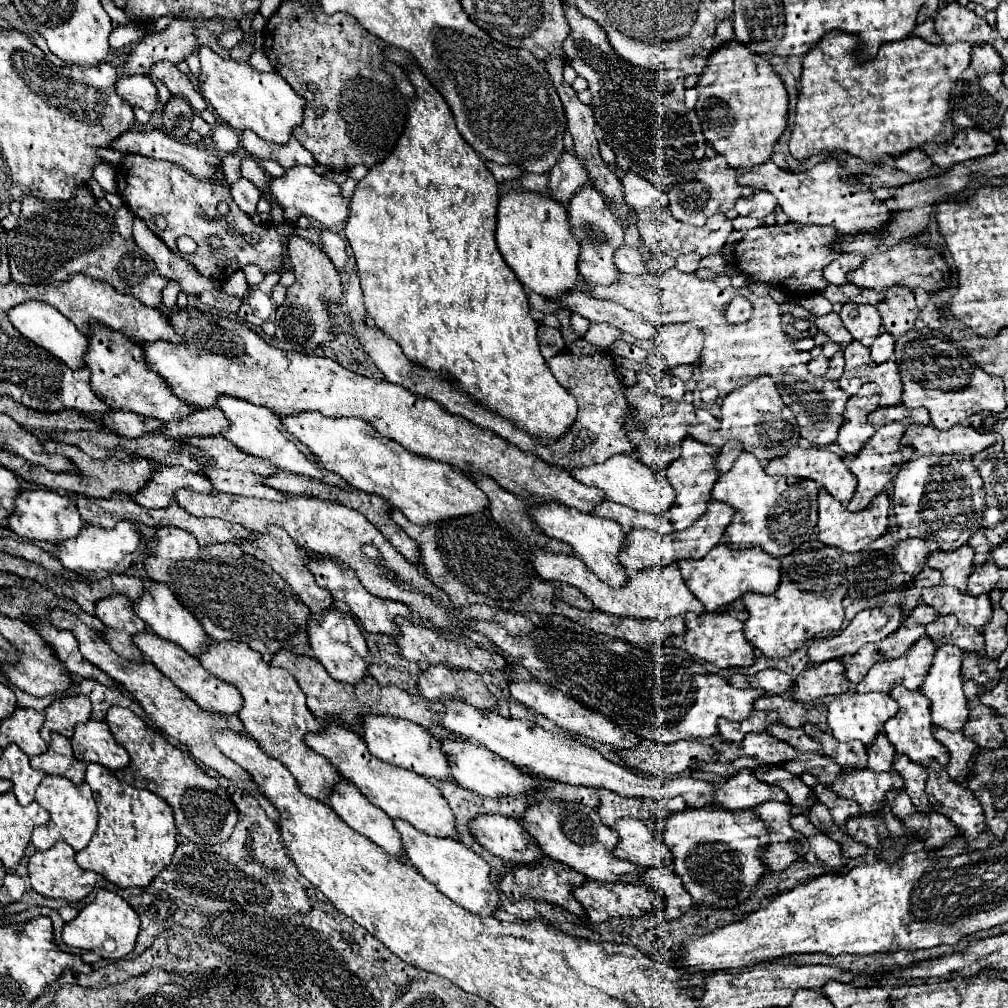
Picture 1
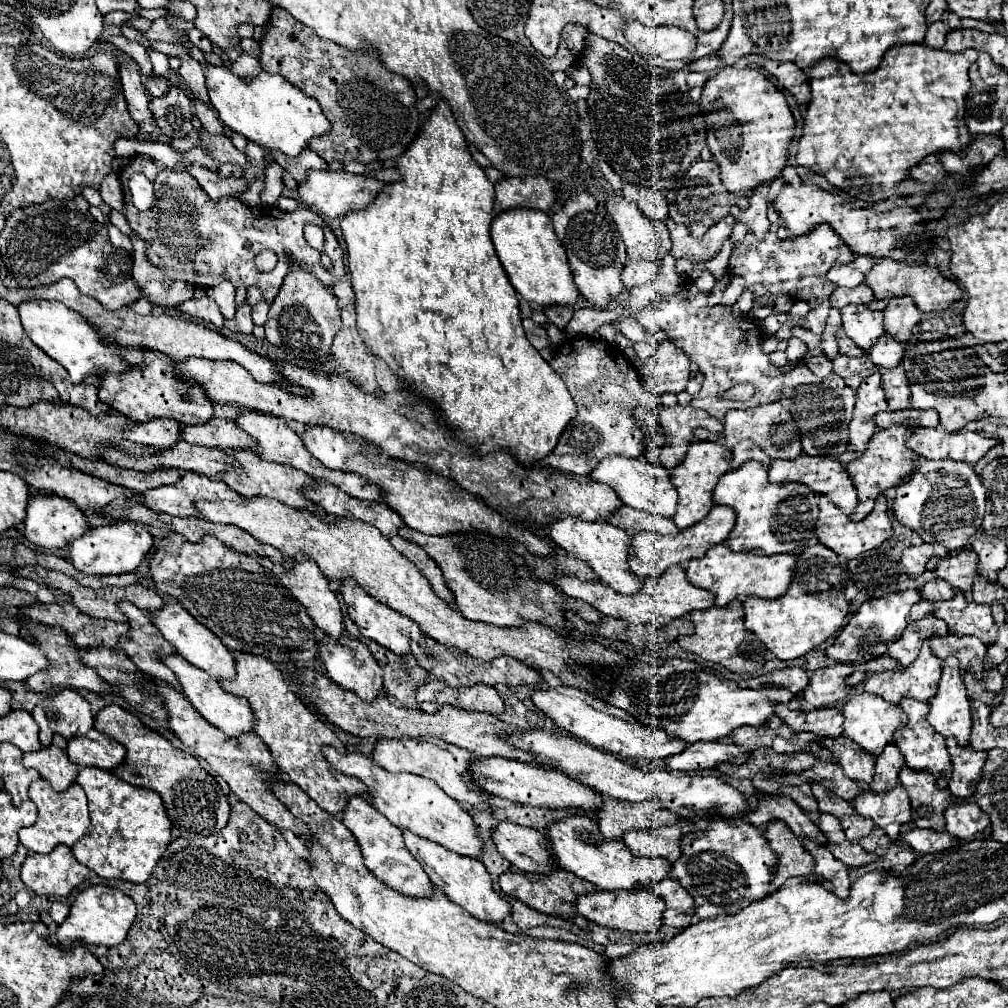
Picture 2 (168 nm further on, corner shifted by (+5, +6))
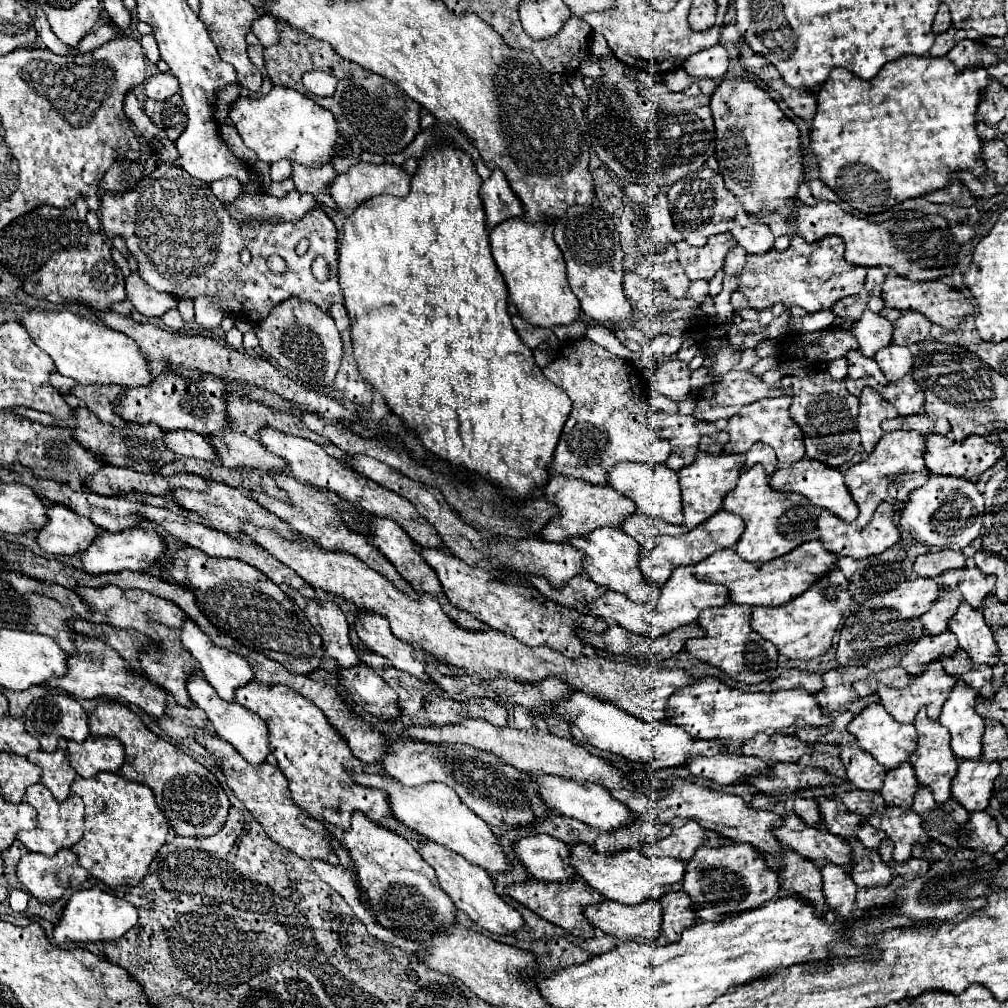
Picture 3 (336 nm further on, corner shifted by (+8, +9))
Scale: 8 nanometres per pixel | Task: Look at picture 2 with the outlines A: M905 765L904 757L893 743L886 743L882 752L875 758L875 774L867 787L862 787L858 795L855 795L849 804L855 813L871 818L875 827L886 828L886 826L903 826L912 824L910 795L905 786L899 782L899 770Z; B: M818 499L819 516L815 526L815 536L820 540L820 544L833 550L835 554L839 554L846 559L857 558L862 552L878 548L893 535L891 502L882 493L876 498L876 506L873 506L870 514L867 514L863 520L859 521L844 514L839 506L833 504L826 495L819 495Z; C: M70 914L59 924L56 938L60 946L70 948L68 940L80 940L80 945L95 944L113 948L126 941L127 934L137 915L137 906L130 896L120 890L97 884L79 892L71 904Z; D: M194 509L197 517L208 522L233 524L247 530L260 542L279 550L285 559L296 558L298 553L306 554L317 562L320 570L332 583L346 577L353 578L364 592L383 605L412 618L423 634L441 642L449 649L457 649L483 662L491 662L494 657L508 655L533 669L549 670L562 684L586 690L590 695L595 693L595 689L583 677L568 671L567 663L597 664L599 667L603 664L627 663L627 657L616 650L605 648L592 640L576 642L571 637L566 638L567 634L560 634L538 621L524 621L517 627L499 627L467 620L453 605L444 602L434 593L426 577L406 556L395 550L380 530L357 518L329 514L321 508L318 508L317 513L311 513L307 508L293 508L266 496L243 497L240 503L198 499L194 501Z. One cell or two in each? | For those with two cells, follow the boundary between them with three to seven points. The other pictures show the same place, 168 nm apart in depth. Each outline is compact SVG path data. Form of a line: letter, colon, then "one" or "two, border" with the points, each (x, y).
A: two, border (898, 782), (884, 790), (874, 790), (867, 787)
B: one
C: one
D: one

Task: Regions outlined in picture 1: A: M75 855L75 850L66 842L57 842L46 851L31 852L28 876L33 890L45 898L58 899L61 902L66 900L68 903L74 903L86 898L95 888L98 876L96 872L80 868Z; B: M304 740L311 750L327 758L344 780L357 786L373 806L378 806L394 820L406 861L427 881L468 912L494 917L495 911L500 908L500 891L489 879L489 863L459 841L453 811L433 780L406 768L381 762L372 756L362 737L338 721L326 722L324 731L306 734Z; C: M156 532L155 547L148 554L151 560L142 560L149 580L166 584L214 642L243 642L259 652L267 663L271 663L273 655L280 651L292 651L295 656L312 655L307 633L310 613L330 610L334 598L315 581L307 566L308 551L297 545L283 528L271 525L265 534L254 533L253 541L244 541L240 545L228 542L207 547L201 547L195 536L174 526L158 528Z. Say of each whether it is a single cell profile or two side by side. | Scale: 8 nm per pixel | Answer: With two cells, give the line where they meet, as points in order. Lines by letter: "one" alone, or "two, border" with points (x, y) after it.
A: one
B: two, border (394, 820), (396, 818), (402, 819), (424, 833), (439, 837), (451, 837), (458, 841)
C: two, border (240, 545), (244, 551), (267, 563), (310, 612)

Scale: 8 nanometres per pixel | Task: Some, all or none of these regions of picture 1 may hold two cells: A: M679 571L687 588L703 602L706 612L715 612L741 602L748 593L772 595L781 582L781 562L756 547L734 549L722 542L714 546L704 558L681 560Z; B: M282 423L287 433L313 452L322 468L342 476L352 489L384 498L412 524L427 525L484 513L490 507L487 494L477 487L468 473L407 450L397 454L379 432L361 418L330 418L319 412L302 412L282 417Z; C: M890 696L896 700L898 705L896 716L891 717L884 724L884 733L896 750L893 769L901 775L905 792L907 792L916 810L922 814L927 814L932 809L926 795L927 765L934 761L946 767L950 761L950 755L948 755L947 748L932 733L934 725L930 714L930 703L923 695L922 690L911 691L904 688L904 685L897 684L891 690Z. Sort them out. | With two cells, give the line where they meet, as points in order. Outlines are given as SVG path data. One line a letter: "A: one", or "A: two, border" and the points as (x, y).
A: one
B: one
C: two, border (896, 753), (903, 753), (913, 761), (926, 767)

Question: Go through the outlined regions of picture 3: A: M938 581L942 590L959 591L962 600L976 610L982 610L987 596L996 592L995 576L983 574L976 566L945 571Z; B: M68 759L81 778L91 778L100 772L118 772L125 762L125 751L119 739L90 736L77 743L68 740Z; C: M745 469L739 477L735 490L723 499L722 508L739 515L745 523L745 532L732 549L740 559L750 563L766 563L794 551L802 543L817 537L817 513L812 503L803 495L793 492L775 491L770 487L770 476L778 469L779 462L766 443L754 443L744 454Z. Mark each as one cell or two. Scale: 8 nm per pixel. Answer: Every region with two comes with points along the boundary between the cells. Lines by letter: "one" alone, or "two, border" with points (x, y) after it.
A: one
B: one
C: two, border (745, 469), (754, 465), (761, 465), (764, 472), (769, 476)

